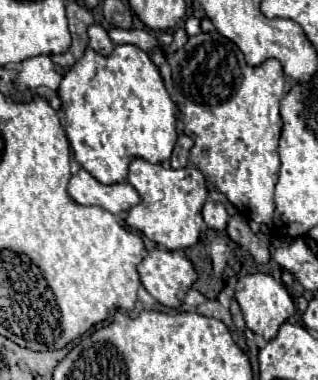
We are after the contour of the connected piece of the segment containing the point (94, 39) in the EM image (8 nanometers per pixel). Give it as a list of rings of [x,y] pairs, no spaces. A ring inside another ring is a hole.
[[[93,24],[89,28],[89,48],[93,48],[95,52],[99,52],[103,56],[109,56],[113,52],[115,44],[111,42],[111,38],[109,38],[109,34],[107,34],[107,30],[103,26]]]

